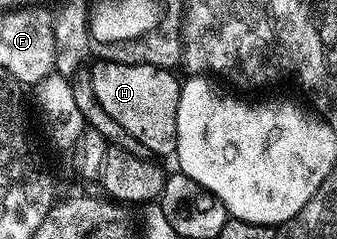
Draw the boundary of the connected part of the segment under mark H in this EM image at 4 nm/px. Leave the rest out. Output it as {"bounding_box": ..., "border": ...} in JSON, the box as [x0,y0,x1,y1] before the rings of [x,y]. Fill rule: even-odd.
{"bounding_box":[89,59,181,157],"border":[[[96,59],[89,68],[93,94],[97,94],[101,110],[105,110],[105,114],[109,114],[109,118],[113,118],[113,122],[118,122],[128,134],[133,134],[133,138],[137,138],[137,142],[141,142],[141,146],[145,146],[145,150],[152,157],[170,157],[177,146],[177,102],[181,80],[175,75],[170,68],[158,68],[152,64],[122,64],[101,59]]]}

